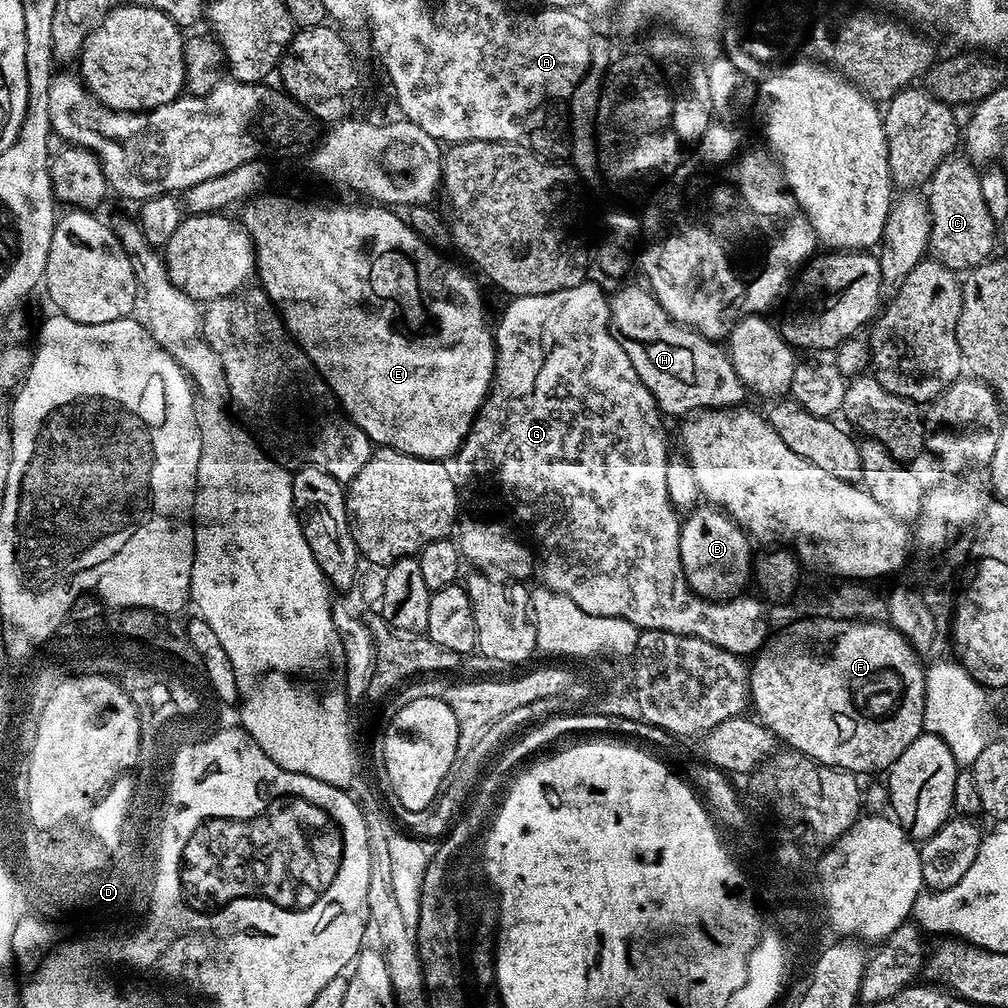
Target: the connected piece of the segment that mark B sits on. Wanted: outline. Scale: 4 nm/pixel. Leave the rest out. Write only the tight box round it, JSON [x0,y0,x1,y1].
[680,506,754,601]

